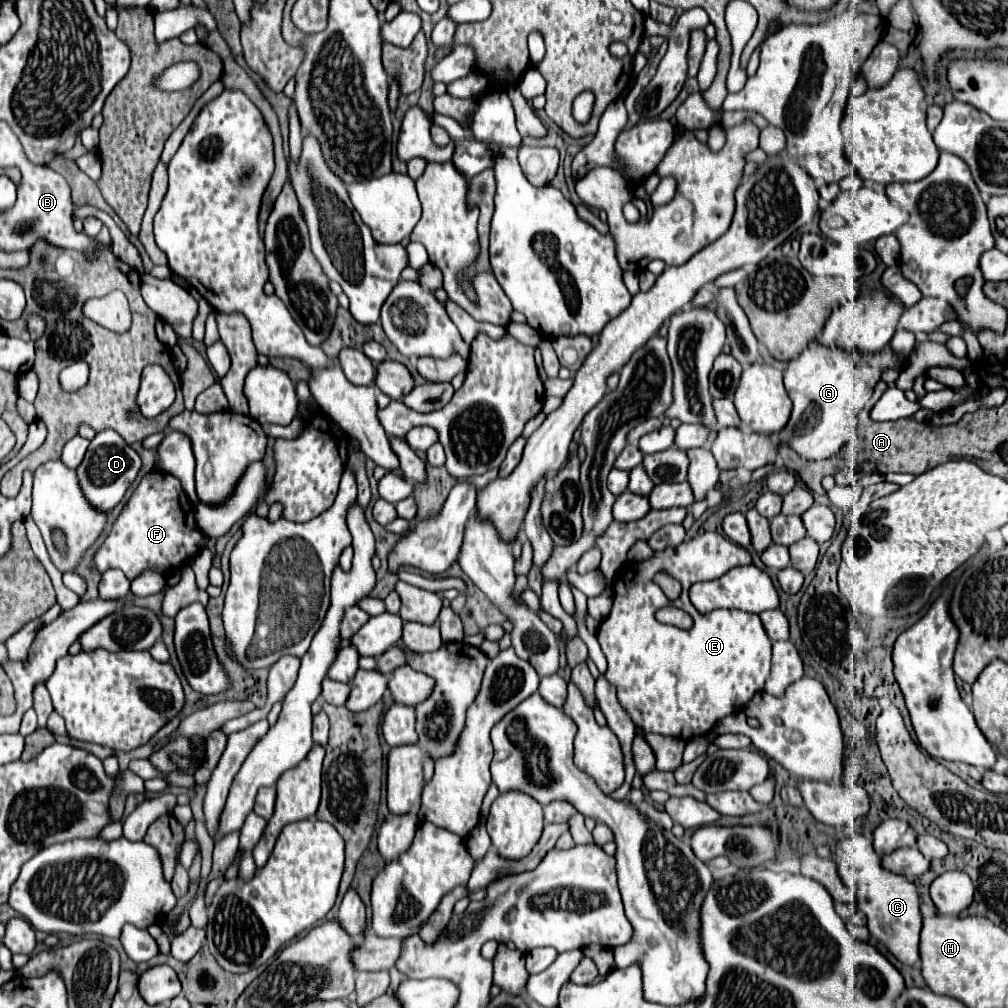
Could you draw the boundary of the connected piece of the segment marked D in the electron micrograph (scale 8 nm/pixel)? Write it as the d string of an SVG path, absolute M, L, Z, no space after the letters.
M106 429L90 441L84 461L80 463L76 473L80 479L80 487L86 493L86 499L90 499L90 503L94 507L98 507L100 511L110 511L122 501L122 497L130 489L130 485L136 481L140 467L142 467L142 461L138 457L138 453L116 431Z

